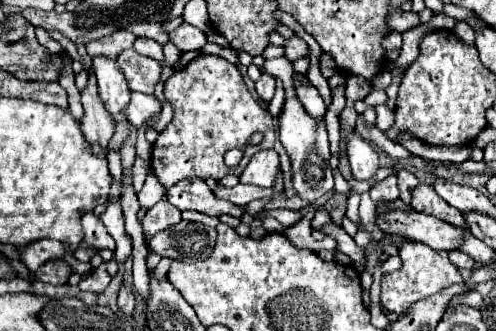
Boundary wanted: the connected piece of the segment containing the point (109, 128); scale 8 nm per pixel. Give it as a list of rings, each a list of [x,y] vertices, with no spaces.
[[[89,73],[89,85],[81,93],[81,103],[85,109],[85,117],[81,119],[81,131],[91,145],[99,145],[103,151],[107,151],[107,143],[111,141],[115,133],[115,121],[107,113],[95,85],[95,75]]]

